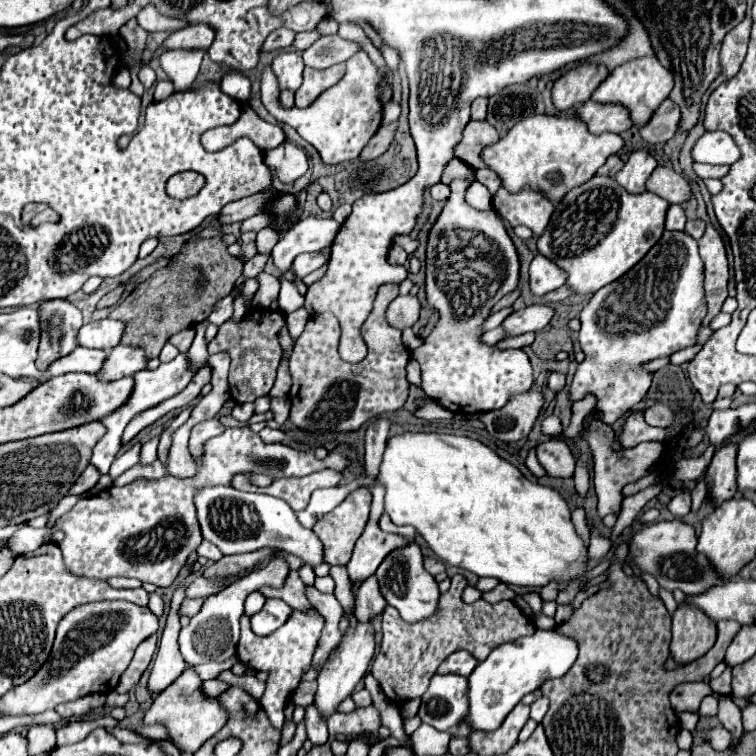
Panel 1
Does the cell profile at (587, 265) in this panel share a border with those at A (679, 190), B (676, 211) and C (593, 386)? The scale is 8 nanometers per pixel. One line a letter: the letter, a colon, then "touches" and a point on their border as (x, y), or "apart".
A: touches (658, 195)
B: touches (665, 215)
C: touches (616, 279)

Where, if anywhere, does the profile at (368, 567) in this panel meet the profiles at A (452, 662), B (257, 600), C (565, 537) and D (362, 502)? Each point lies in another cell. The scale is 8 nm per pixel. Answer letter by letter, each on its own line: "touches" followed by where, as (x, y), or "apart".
A: apart
B: apart
C: touches (383, 494)
D: touches (364, 527)

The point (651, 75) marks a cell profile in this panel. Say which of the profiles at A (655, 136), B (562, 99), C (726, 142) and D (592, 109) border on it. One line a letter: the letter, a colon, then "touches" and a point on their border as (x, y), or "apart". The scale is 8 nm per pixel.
A: touches (653, 112)
B: touches (599, 85)
C: apart
D: touches (615, 103)

